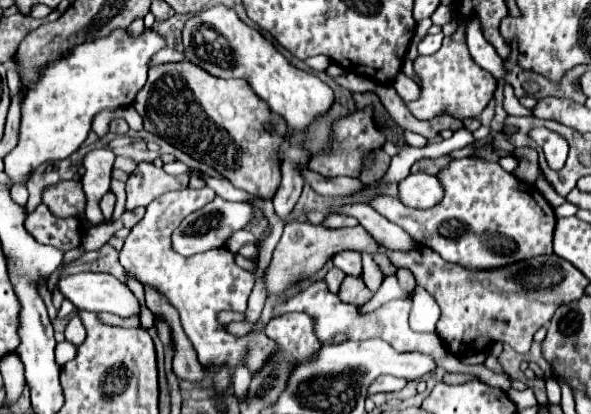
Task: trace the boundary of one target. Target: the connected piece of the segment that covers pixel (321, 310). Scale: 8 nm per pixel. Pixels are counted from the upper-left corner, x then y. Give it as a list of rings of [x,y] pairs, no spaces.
[[[321,280],[321,282],[313,282],[309,288],[305,288],[297,296],[279,304],[275,308],[275,316],[287,314],[287,312],[305,312],[305,314],[313,316],[315,332],[317,332],[317,338],[321,344],[329,344],[337,334],[343,334],[347,340],[357,340],[357,342],[369,340],[369,338],[381,338],[381,340],[389,342],[397,352],[421,352],[421,354],[433,356],[433,360],[437,360],[437,368],[443,368],[447,372],[467,372],[467,364],[463,364],[451,352],[447,352],[447,348],[441,344],[437,334],[413,332],[409,328],[407,318],[409,318],[411,306],[413,306],[411,300],[391,300],[373,312],[361,312],[359,306],[341,302],[339,296],[329,292],[327,284]]]

